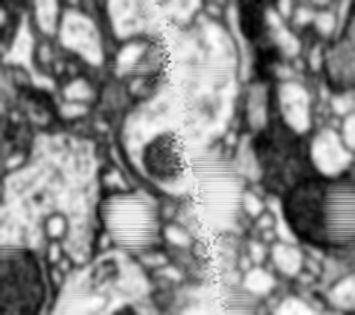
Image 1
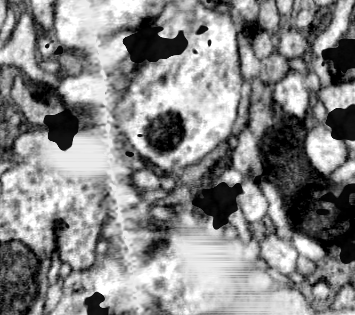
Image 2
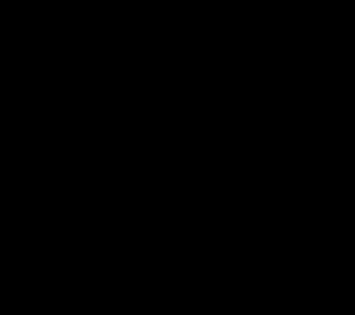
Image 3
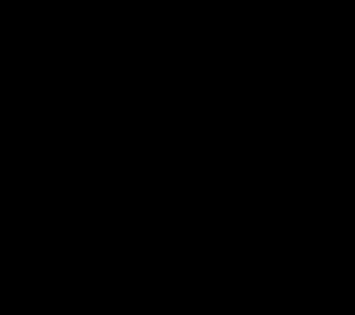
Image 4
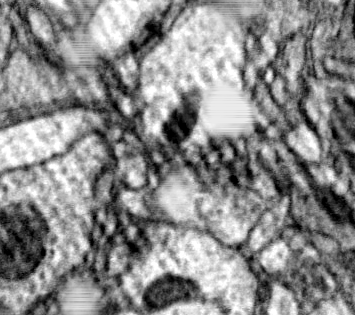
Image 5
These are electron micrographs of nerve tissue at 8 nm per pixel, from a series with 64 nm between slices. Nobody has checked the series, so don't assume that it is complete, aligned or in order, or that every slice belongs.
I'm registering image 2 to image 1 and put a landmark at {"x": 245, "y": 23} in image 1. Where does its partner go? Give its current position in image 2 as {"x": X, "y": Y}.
{"x": 244, "y": 23}

